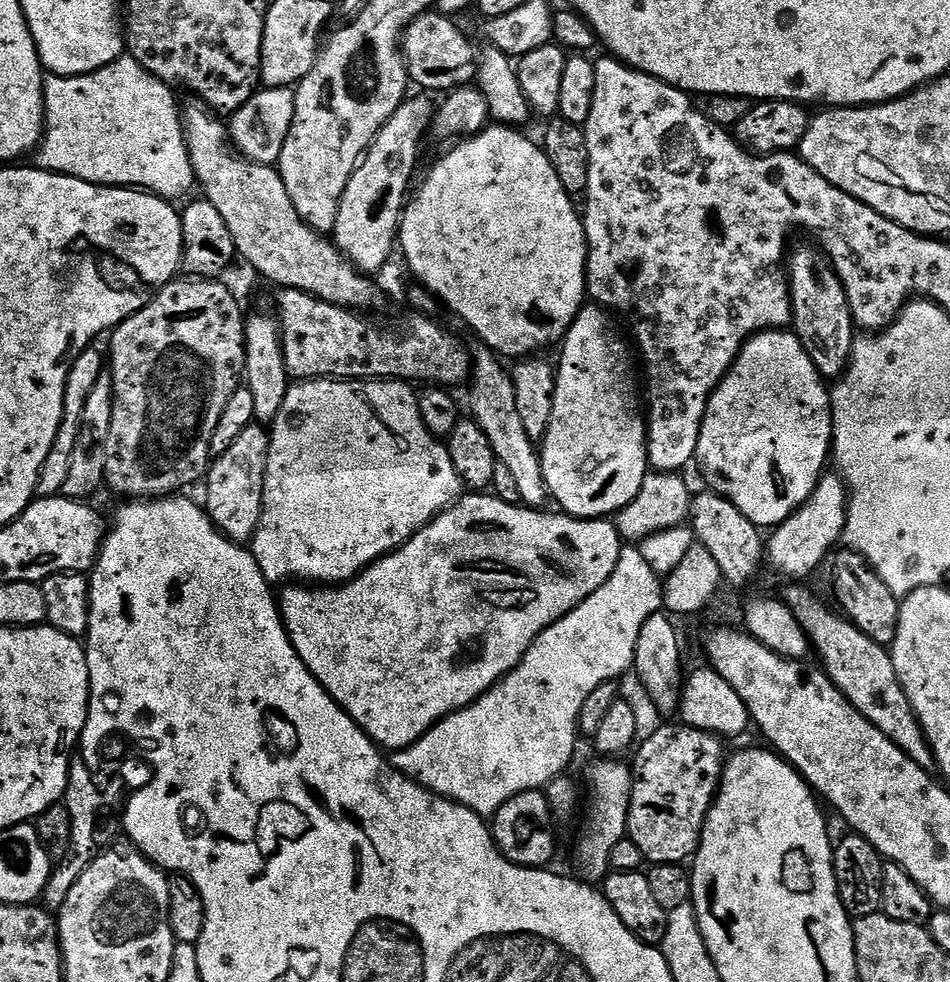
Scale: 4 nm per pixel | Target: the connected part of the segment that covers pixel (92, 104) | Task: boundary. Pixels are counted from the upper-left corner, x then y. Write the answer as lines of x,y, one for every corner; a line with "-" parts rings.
130,54
119,56
114,62
110,62
105,68
97,72
89,72
87,76
58,76
49,75
44,82
44,135
38,145
40,152
39,167
45,172
55,172
61,176
73,176
79,180
85,180
91,184
103,184
105,186
135,186
140,190
147,190
162,200
176,202
179,196
187,194
196,184
196,175
190,162
190,154
184,156
188,151
188,143
180,144
180,138
184,135
184,125
176,128
176,121
182,118
181,109
176,109
176,96
173,89
159,80
153,72
146,71
143,66

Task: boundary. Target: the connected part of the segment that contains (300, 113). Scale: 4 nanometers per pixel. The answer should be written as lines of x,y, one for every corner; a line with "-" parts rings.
388,78
388,86
370,86
370,94
366,94
366,88
364,88
364,82
360,80
352,80
352,100
330,100
330,98
318,98
318,90
310,88
308,84
295,85
294,91
296,94
296,105
294,106
294,122
290,126
290,134
286,138
286,146
282,146
282,154
278,161
278,171
282,182
286,186
286,194
290,194
290,202
294,202
294,210
298,210
298,214
302,219
308,223
314,231
321,234
332,234
336,231
336,223
338,222
338,210
340,209
340,201
336,196
341,199
346,194
346,186
350,182
350,178
356,172
356,165
360,163
364,158
364,153
368,151
368,148
374,142
374,138
382,130
382,126
388,121
390,117
396,113
401,104
405,103
406,97
404,96
410,89
409,78

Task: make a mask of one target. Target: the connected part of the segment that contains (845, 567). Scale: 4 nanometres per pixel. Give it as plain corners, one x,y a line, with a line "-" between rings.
844,550
836,560
836,582
836,596
844,606
842,610
847,619
874,642
891,646
898,634
901,601
890,590
890,586
882,582
882,578
859,552
851,550

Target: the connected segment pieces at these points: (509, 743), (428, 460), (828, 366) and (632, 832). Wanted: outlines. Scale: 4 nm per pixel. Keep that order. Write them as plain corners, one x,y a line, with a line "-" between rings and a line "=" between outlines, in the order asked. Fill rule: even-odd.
623,545
614,574
594,594
580,603
578,607
569,611
567,615
557,620
544,632
540,632
535,642
528,647
518,667
501,680
498,689
495,688
491,692
486,692
474,703
465,708
457,709
448,716
444,716
419,740
420,743
424,744
424,780
421,780
419,784
440,798
443,798
447,792
456,792
456,803
463,804
465,808
471,808
472,812
478,813
479,816
485,818
491,817
507,800
514,798
518,793
540,790
551,784
557,776
567,769
564,767
571,762
572,755
576,752
576,732
578,736
580,730
579,720
585,711
588,699
598,686
615,681
618,679
616,677
622,675
631,666
632,662
635,662
637,659
638,634
641,632
646,618
661,611
663,603
662,578
657,575
653,567
646,561
637,545
-
440,744
452,744
452,748
456,748
456,752
440,752
=
317,378
296,382
289,387
282,402
282,410
278,410
275,420
270,424
268,469
264,479
264,509
260,515
260,526
250,541
250,551
268,581
288,580
291,576
297,576
300,579
297,581
300,582
315,582
320,586
339,586
360,575
380,557
401,548
414,533
431,524
444,509
457,503
462,492
460,475
456,473
456,467
452,464
447,447
437,437
432,436
430,430
426,430
422,422
422,414
418,410
418,396
415,391
412,393
412,388
411,383
387,378
375,380
=
819,247
800,248
796,254
791,255
788,264
789,283
792,295
792,320
791,327
796,336
802,342
806,354
814,362
814,366
820,371
821,377
839,378
844,375
849,360
852,358
852,345
854,335
854,321
852,319
852,306
848,302
847,292
844,289
843,282
840,281
839,274
832,267
831,260
=
679,726
680,728
660,728
644,745
639,745
640,753
636,756
636,764
632,768
632,797
628,803
627,839
641,851
643,859
649,865
679,864
691,857
700,847
704,828
704,815
708,807
718,796
726,767
726,752
721,737
711,732
700,732
696,728

